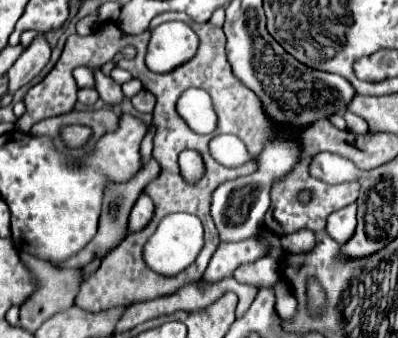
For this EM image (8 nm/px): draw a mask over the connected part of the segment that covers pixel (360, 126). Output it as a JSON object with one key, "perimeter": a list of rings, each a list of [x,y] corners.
{"perimeter":[[[346,111],[344,119],[346,119],[346,125],[350,131],[354,131],[354,133],[366,133],[368,131],[368,123],[364,123],[364,119],[360,119],[358,115]]]}

